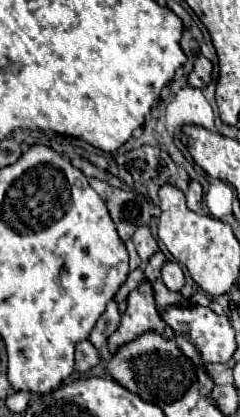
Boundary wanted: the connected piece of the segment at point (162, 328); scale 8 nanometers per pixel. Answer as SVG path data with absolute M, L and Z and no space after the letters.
M142 282L136 290L128 296L128 308L122 314L120 328L108 338L110 354L114 354L122 344L136 340L144 332L158 332L160 336L172 340L174 332L166 322L162 322L158 306L154 302L152 282Z

